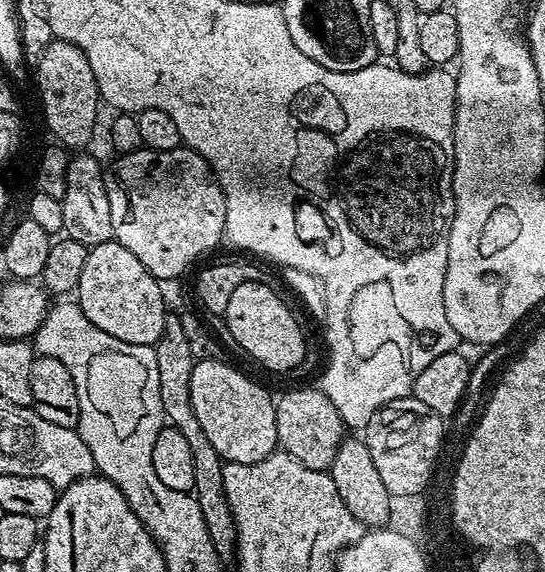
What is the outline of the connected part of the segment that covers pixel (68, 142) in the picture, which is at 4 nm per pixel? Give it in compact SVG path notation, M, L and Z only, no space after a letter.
M56 38L44 50L34 71L36 71L36 88L43 92L46 104L43 123L63 147L70 150L85 149L91 138L90 124L94 124L97 118L101 99L88 58L85 58L83 51L76 45Z

